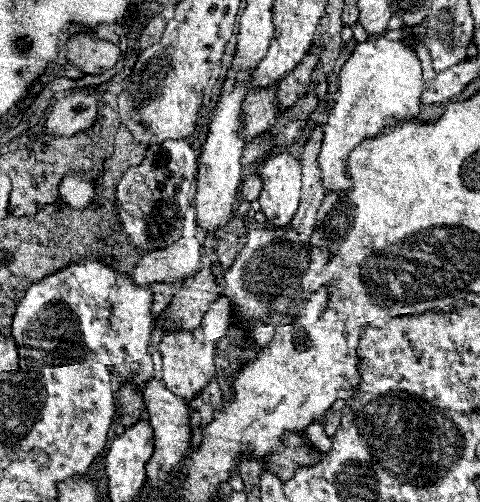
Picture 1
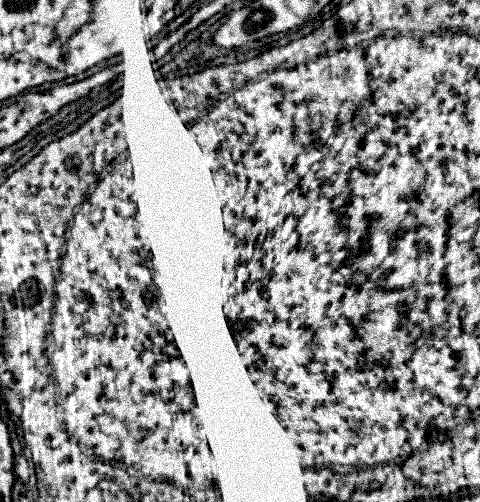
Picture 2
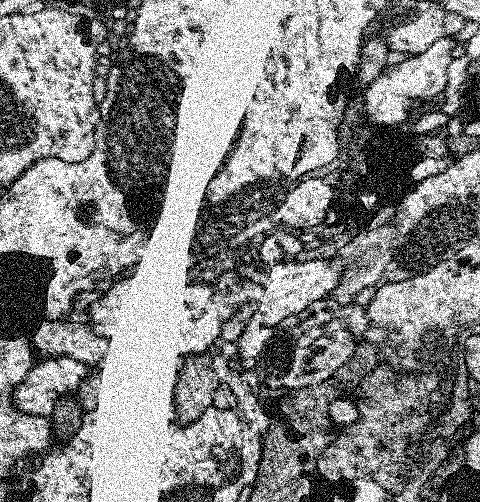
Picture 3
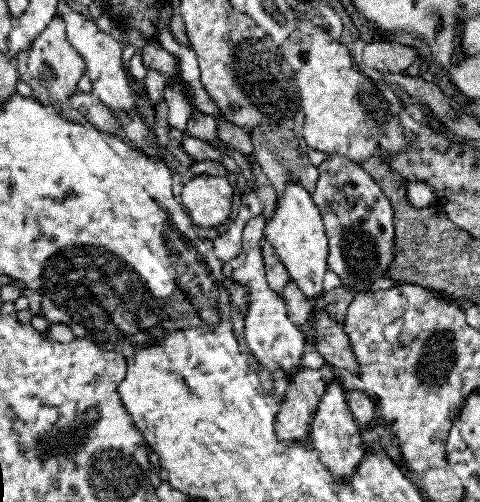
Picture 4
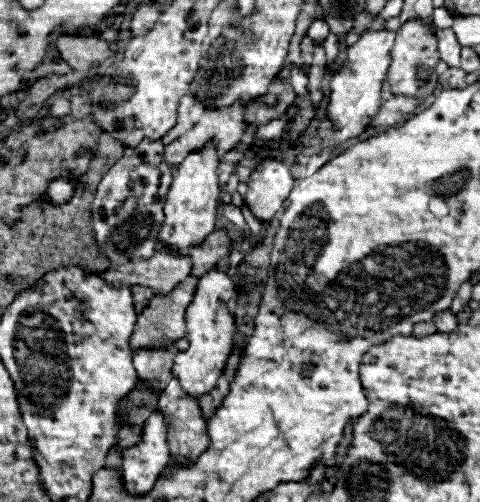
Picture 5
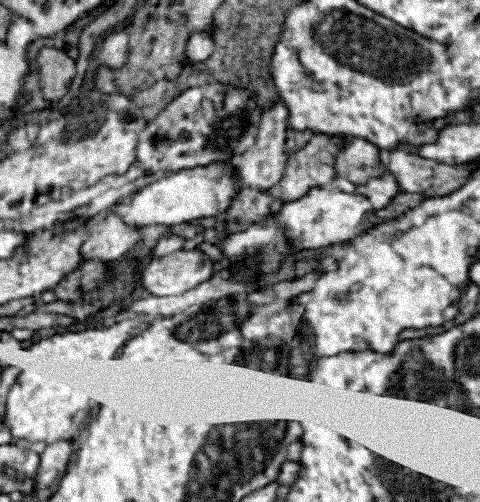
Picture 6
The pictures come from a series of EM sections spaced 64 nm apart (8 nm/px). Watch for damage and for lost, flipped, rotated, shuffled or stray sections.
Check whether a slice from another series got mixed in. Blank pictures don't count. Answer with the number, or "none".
2

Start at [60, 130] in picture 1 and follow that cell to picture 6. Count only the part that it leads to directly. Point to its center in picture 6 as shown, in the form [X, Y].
[115, 51]

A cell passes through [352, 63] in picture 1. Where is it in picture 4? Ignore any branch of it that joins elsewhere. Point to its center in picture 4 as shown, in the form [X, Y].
[103, 54]

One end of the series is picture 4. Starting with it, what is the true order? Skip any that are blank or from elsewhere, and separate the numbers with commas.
4, 3, 5, 6, 1

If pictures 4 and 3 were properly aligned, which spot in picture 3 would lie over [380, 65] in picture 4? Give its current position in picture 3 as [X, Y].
[469, 351]

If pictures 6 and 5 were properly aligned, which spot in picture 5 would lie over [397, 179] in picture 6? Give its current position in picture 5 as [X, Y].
[188, 401]

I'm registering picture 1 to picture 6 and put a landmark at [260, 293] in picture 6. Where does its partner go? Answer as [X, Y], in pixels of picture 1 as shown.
[305, 275]

